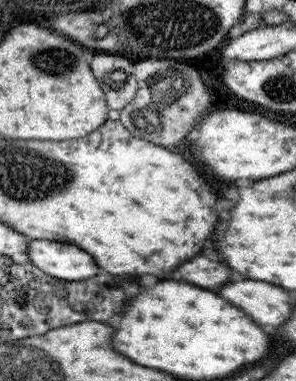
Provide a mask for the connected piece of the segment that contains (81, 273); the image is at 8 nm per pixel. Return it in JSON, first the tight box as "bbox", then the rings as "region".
{"bbox":[27,239,98,282],"region":[[[30,239],[27,254],[31,266],[38,266],[46,274],[60,280],[74,282],[98,274],[94,258],[78,246],[52,240]]]}

